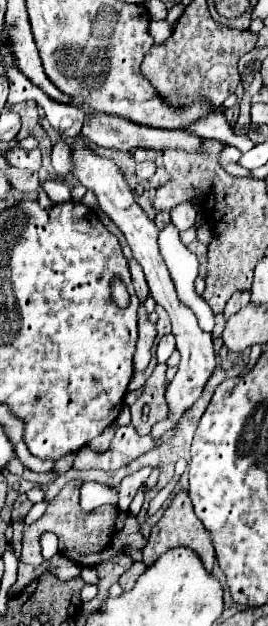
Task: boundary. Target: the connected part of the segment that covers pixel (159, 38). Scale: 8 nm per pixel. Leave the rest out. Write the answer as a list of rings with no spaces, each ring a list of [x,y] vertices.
[[[165,19],[163,21],[151,21],[149,25],[149,33],[155,39],[155,45],[165,43],[165,39],[169,39],[169,35],[173,33],[173,25],[169,25]]]

